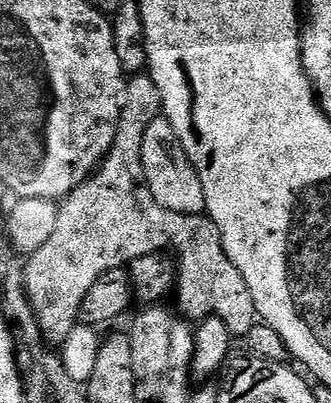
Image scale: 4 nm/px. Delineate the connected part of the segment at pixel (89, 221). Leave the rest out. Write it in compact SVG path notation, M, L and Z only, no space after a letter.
M148 72L132 75L125 83L125 99L111 148L87 181L76 186L60 203L59 221L55 224L55 232L51 232L47 239L47 244L43 244L43 248L39 248L34 254L28 255L26 262L29 263L23 266L25 290L29 294L29 303L33 305L45 341L54 348L60 347L67 340L67 336L74 333L81 316L83 296L91 292L91 284L95 284L99 276L128 267L129 263L139 256L162 252L168 252L176 261L176 309L186 319L215 317L223 320L230 335L237 340L244 339L251 332L251 328L258 325L255 300L251 300L251 288L247 288L247 280L243 280L239 268L235 268L235 264L227 256L216 224L205 214L180 214L163 208L163 204L153 199L149 187L145 184L141 163L143 136L151 125L151 120L162 117L162 114L159 88L153 75Z

